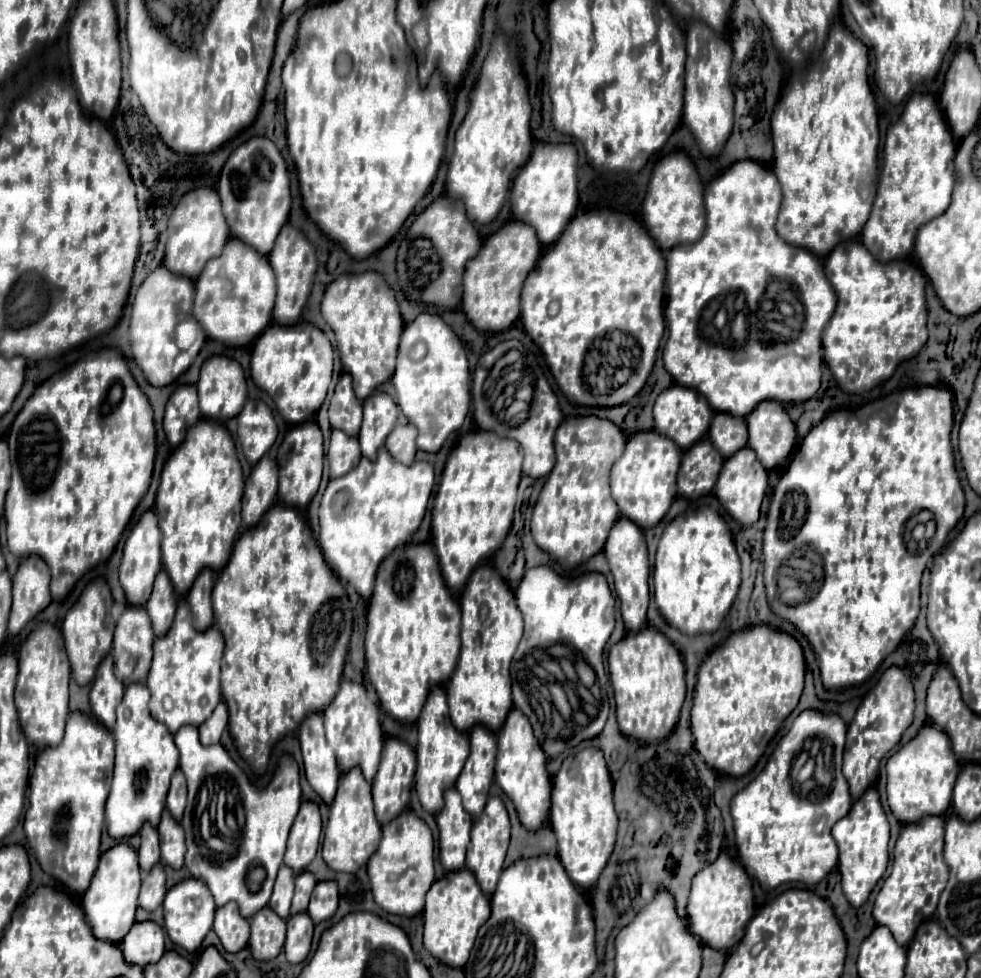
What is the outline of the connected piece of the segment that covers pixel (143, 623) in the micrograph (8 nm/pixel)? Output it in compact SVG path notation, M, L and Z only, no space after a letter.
M128 606L116 624L112 646L114 674L124 686L146 680L152 664L152 642L150 616L144 608Z

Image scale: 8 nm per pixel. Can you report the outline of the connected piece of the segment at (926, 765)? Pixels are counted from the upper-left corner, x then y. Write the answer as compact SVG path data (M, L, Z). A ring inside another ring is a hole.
M926 724L922 734L902 746L886 764L888 804L892 814L902 824L918 824L924 816L942 816L950 808L950 794L958 772L960 766L950 750L950 740L938 728Z

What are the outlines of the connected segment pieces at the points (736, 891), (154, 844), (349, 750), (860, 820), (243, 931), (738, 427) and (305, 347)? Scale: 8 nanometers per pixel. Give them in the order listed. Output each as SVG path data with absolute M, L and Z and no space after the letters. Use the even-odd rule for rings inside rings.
M724 852L712 862L708 868L700 870L694 876L692 892L688 900L688 928L694 936L700 938L702 944L728 952L734 948L746 930L746 924L754 916L754 894L752 894L752 880L738 866L736 860L728 858Z
M144 826L140 832L142 844L138 850L140 856L140 870L148 874L160 862L160 846L158 846L158 830L152 826Z
M342 682L340 690L334 698L334 702L322 712L324 718L324 730L326 730L326 740L336 752L336 762L342 774L358 766L368 782L374 780L380 764L380 754L384 746L384 734L380 728L380 716L378 716L378 706L370 702L366 690L362 684L356 682Z
M872 786L866 790L866 794L852 804L852 810L848 816L838 820L832 828L832 836L840 850L840 862L838 870L842 874L842 890L848 902L858 908L862 906L878 880L884 876L888 868L888 840L890 840L890 824L886 820L886 814L882 810L880 798L876 788Z
M228 902L226 906L216 910L214 932L218 934L226 952L234 954L248 946L250 926L248 920L238 914L238 906L234 906L234 902Z
M716 414L714 422L710 424L708 438L710 438L712 446L724 458L730 458L738 450L742 450L748 442L746 420L744 418L734 418L730 414Z
M306 322L294 326L294 330L270 326L270 330L266 330L266 334L258 338L258 342L254 342L250 376L260 390L270 394L280 416L290 426L298 426L314 420L316 412L324 404L332 380L332 362L332 344L316 326Z

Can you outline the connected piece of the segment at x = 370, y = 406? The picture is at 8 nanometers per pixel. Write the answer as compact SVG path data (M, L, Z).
M374 392L364 402L364 420L358 434L362 456L368 460L376 458L380 446L384 446L386 436L396 426L398 406L394 400L384 392Z

